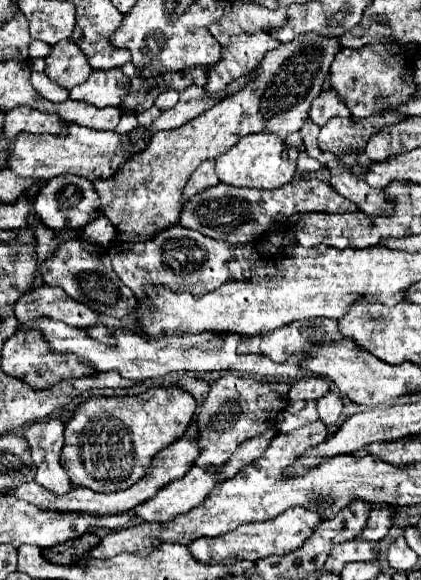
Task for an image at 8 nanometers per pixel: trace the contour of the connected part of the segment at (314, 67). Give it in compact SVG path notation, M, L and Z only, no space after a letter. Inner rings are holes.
M304 33L298 35L296 41L268 51L258 65L260 75L240 93L226 97L180 129L156 133L148 149L130 159L122 173L116 173L116 177L108 181L94 181L94 187L102 199L104 215L120 233L126 235L154 235L174 227L182 211L182 189L202 161L216 159L220 153L226 153L244 135L272 133L286 139L290 133L296 133L300 125L304 125L310 103L320 95L338 49L338 39L326 39L318 33Z

